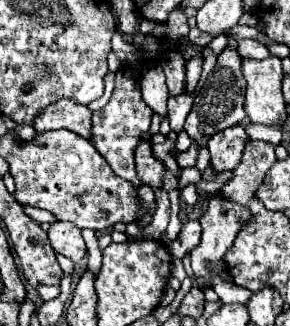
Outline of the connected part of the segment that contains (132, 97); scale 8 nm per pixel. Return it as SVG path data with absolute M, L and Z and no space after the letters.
M118 70L116 86L110 102L92 116L92 144L106 158L112 170L120 178L132 182L134 186L140 186L140 180L136 178L136 170L134 170L134 148L140 140L140 134L150 130L150 120L152 120L152 110L142 102L140 86L136 84L130 72Z

